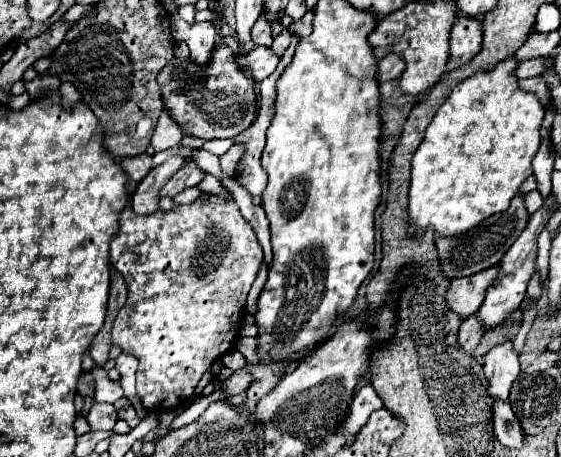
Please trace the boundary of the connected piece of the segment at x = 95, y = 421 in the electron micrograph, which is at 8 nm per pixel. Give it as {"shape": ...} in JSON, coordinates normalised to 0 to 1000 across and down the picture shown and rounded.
{"shape":[[[166,882],[155,921],[162,930],[162,943],[201,943],[209,926],[209,895],[198,882]]]}

